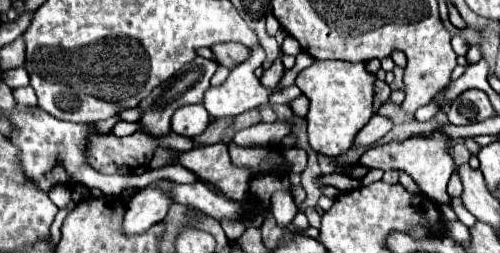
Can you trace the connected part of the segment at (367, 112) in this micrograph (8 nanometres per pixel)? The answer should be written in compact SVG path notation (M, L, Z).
M315 60L311 66L299 72L295 84L301 88L301 92L309 98L311 104L305 118L309 122L309 144L313 146L315 152L325 156L341 156L343 150L347 152L351 148L355 134L373 116L373 82L375 82L375 74L369 74L363 62L349 64L341 60Z

